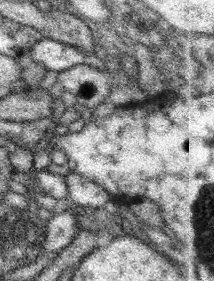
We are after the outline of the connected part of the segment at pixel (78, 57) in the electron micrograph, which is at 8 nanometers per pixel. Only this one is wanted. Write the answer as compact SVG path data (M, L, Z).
M48 38L38 40L38 43L26 54L30 61L34 61L46 70L62 72L75 64L88 64L101 69L104 66L102 60L94 53L86 53L76 47L61 44Z

